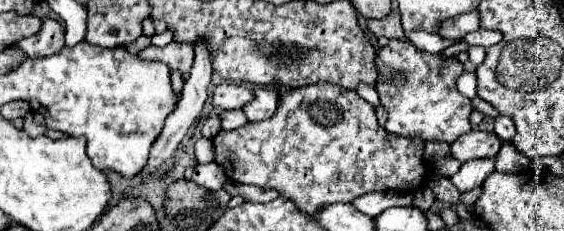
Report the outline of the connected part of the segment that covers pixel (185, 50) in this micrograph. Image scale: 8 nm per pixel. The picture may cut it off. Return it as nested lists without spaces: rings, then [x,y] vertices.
[[[171,42],[167,46],[163,46],[163,48],[149,46],[149,48],[139,52],[139,58],[143,58],[143,60],[159,60],[159,62],[171,66],[171,70],[189,72],[191,64],[193,64],[193,46],[189,42]]]

